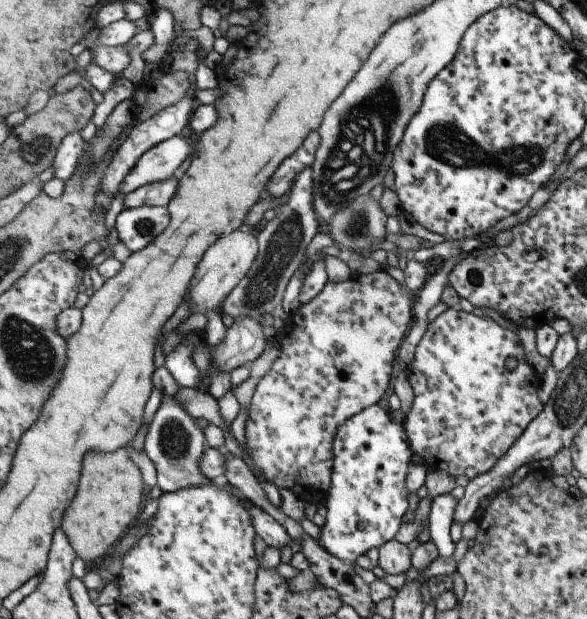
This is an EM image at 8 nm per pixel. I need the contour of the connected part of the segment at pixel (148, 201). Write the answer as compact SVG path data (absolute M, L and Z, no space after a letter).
M173 177L166 179L166 181L148 183L147 186L138 187L128 195L124 195L121 209L125 210L143 205L166 207L170 197L174 195L174 187L176 187L177 181L178 179Z

